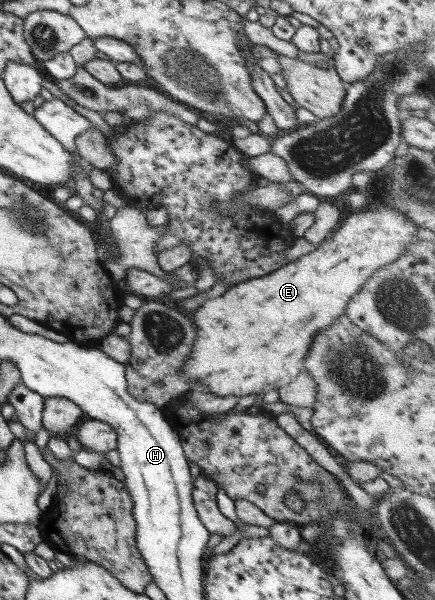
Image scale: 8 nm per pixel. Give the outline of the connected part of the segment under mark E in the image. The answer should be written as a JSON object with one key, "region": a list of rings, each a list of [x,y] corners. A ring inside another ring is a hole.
{"region":[[[378,205],[374,206],[374,210],[368,208],[354,212],[314,251],[297,258],[298,262],[290,261],[260,278],[248,278],[233,284],[225,294],[208,299],[194,311],[193,323],[198,328],[198,340],[194,344],[192,358],[184,366],[188,380],[196,382],[200,376],[200,380],[208,386],[208,392],[212,388],[218,396],[238,397],[247,394],[262,397],[269,390],[292,382],[305,368],[304,358],[316,332],[330,328],[338,316],[344,314],[350,298],[364,286],[375,270],[402,258],[409,246],[418,241],[418,228],[416,223],[410,222],[404,214],[390,206]]]}

